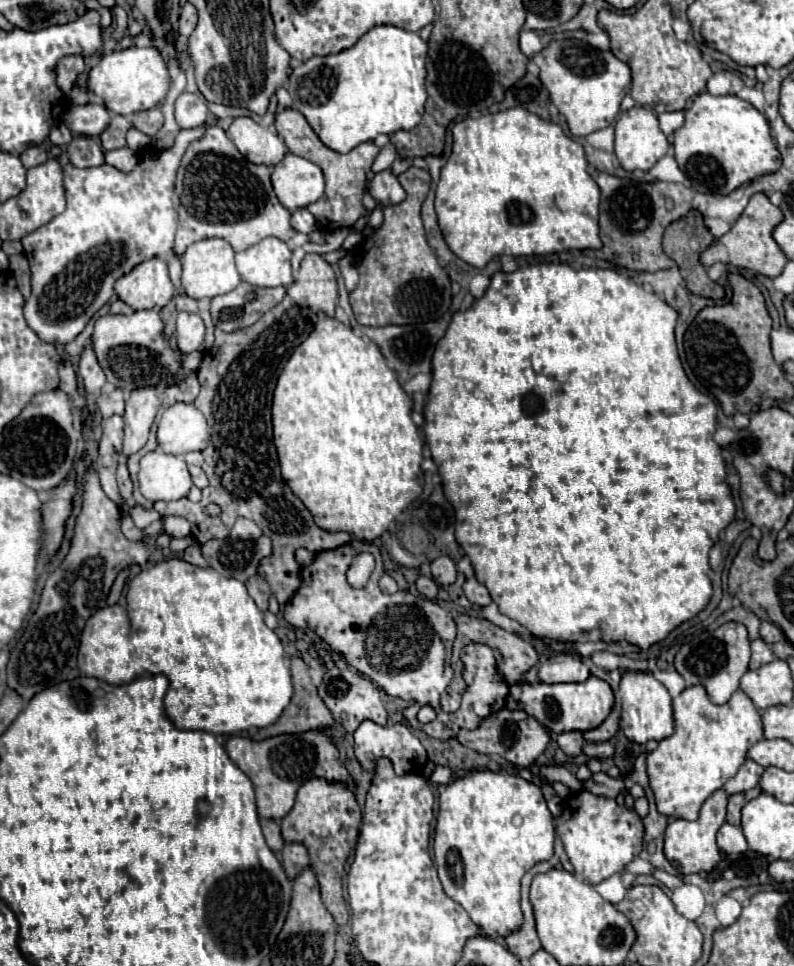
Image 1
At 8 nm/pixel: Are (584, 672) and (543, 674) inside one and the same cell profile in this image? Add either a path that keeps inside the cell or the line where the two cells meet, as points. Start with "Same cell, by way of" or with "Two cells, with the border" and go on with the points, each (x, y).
Same cell, by way of (577, 677)

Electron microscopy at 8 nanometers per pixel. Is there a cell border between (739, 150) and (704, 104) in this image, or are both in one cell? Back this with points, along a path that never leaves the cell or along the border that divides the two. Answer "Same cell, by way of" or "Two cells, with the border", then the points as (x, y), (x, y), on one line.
Same cell, by way of (732, 131), (714, 109)

